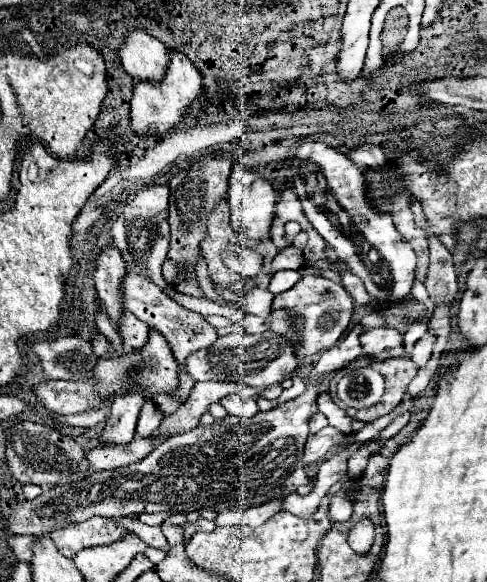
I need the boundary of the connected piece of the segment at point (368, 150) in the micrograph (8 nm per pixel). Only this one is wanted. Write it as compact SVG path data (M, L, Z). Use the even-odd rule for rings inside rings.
M363 143L359 147L349 149L349 159L361 167L373 167L373 169L387 169L385 165L385 155L379 145L373 143Z

